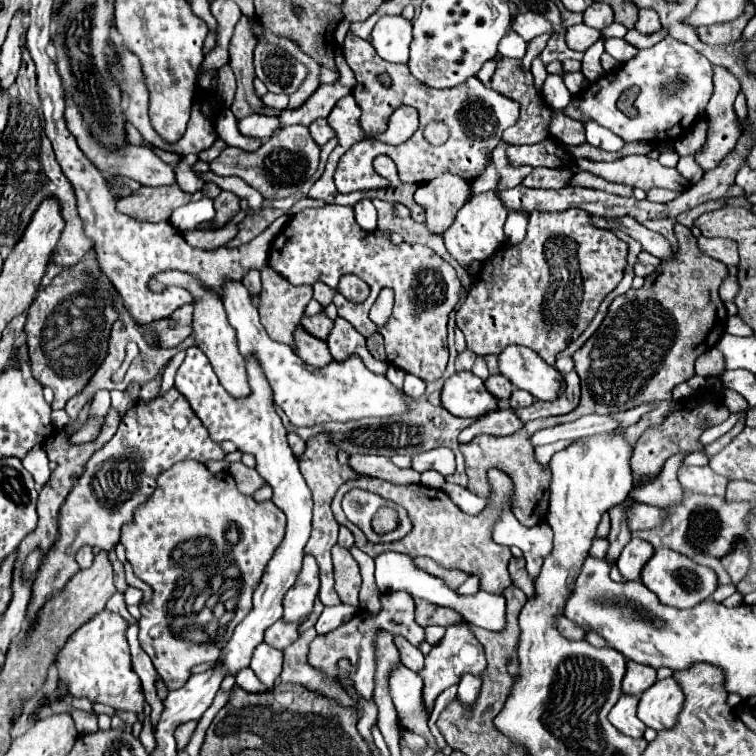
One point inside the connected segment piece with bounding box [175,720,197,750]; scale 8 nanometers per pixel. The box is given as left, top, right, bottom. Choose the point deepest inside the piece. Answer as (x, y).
(182, 734)

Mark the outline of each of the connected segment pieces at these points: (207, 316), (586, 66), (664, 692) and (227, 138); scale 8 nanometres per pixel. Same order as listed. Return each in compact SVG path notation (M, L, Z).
M163 270L163 272L155 274L149 282L149 288L156 292L161 292L167 286L181 286L193 296L193 324L191 326L193 326L193 338L195 338L197 346L209 358L221 386L235 398L247 396L249 394L249 384L247 384L247 376L245 376L245 360L239 354L235 328L229 324L229 320L225 316L225 308L221 304L219 294L215 290L207 288L195 274L181 272L181 270Z
M597 40L597 42L585 52L585 56L583 56L583 68L581 68L581 72L583 72L591 82L595 82L597 78L603 76L603 68L601 68L601 54L603 54L603 52L605 52L603 40Z
M673 678L657 680L641 694L637 716L655 730L673 728L685 706L685 694Z
M223 108L219 118L217 118L217 124L215 124L215 130L217 130L217 136L227 144L227 146L237 146L237 148L243 148L245 152L255 152L261 142L257 138L249 138L249 136L243 136L237 126L235 126L235 116L229 108Z

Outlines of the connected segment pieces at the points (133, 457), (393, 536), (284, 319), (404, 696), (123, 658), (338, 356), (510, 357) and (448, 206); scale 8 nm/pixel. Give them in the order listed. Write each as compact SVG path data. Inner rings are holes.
M173 386L165 394L155 396L147 404L135 404L121 418L115 436L99 448L85 472L77 478L65 504L61 506L59 538L49 550L49 556L41 562L41 572L37 572L37 584L33 584L33 604L29 604L29 620L35 618L37 610L49 600L57 590L61 590L69 578L79 570L75 554L81 546L99 546L101 550L111 550L119 542L121 524L133 518L133 508L143 504L157 486L157 476L169 470L181 460L223 460L225 452L217 442L209 440L207 428L201 424L199 416L193 412L189 400Z
M347 492L345 498L343 498L343 512L347 514L347 518L349 518L353 524L357 524L357 526L365 532L365 536L367 536L371 542L393 542L393 540L399 540L399 538L403 538L403 536L409 532L409 528L411 528L411 522L409 522L409 518L407 518L407 512L405 512L401 506L397 506L397 504L393 504L393 502L377 496L377 494L373 494L373 492ZM383 506L397 510L397 514L399 514L399 524L397 524L395 530L391 530L391 532L387 532L387 534L377 534L377 532L373 530L373 526L371 526L371 520L373 520L373 516L377 514L377 510L383 508Z
M265 266L261 270L261 282L263 282L263 300L261 300L261 324L265 326L267 334L277 340L277 342L285 342L293 348L293 328L297 328L301 322L301 316L305 312L307 302L313 298L313 288L311 286L295 286L289 280L285 280L281 274L277 274L271 266Z
M395 664L389 674L389 692L397 708L397 721L403 728L424 737L430 746L437 746L435 738L427 725L428 715L421 708L421 678L405 668Z
M109 610L99 612L67 640L67 644L57 656L57 668L59 668L59 678L69 680L69 688L75 698L85 696L91 702L103 702L117 710L143 714L143 706L147 700L141 680L133 670L131 650L125 638L127 628L129 622L119 614Z
M335 318L335 326L333 330L329 332L329 338L327 338L327 344L329 344L329 350L331 350L331 356L335 360L345 360L345 356L351 356L351 354L359 354L367 368L371 368L371 372L381 372L385 374L387 372L387 362L379 362L371 356L371 352L367 350L365 346L365 338L343 318Z
M509 346L499 354L499 370L515 388L531 392L537 400L557 400L563 378L537 352L525 346Z
M441 174L417 188L415 202L427 212L427 230L431 234L445 234L445 230L455 222L455 214L469 196L469 182L455 174Z

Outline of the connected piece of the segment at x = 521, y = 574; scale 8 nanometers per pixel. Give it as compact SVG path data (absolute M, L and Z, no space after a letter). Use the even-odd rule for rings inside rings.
M512 557L508 564L508 570L513 584L517 588L521 588L525 592L525 596L531 600L535 594L535 584L533 584L533 580L529 580L529 576L525 576L525 562Z

